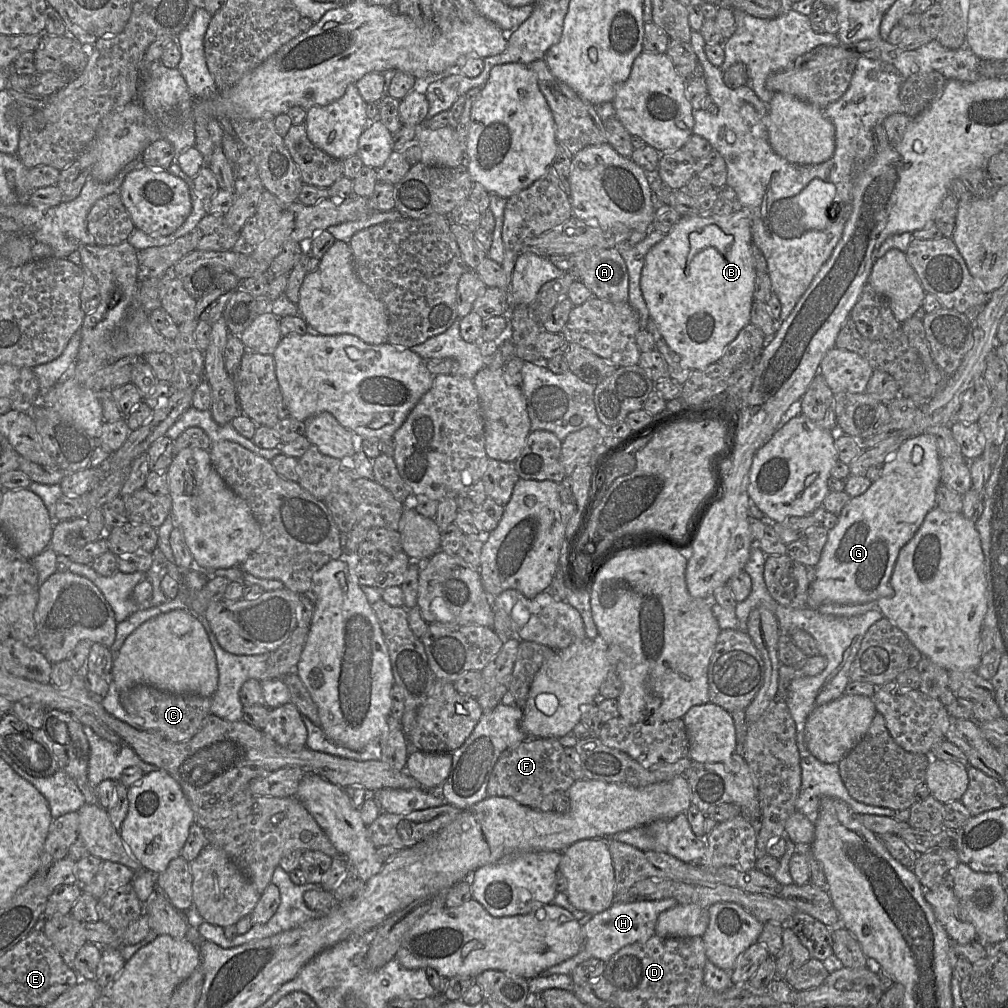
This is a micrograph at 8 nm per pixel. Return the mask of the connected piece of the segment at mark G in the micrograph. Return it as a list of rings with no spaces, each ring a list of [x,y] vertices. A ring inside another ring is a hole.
[[[920,434],[905,440],[895,453],[882,464],[882,473],[878,480],[872,482],[871,486],[863,494],[853,497],[844,506],[841,514],[838,516],[836,526],[828,531],[828,539],[822,550],[818,564],[813,567],[806,567],[810,571],[810,587],[808,589],[807,606],[811,609],[818,609],[823,603],[839,603],[839,604],[862,604],[871,601],[877,601],[881,597],[890,597],[892,589],[890,586],[890,578],[892,571],[900,552],[900,549],[907,544],[916,531],[921,526],[927,513],[936,507],[936,489],[940,484],[940,460],[936,440],[929,434]]]

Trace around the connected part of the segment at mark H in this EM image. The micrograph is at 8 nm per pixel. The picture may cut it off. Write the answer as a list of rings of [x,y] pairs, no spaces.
[[[673,898],[660,900],[641,900],[635,902],[614,902],[608,909],[595,914],[591,920],[582,925],[584,943],[582,949],[573,957],[559,964],[551,966],[544,975],[570,975],[577,965],[590,958],[597,958],[604,962],[617,953],[621,948],[634,944],[644,943],[655,934],[655,926],[659,915],[675,907],[678,902]]]

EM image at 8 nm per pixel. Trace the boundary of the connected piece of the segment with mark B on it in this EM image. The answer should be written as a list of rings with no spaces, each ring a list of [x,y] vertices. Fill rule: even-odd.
[[[742,208],[735,210],[729,215],[719,216],[712,214],[701,214],[697,216],[682,216],[670,233],[666,234],[663,240],[654,245],[648,252],[641,275],[641,291],[652,318],[659,332],[668,346],[679,355],[679,363],[684,368],[690,370],[701,370],[708,365],[717,362],[725,350],[739,334],[740,330],[750,323],[750,313],[753,304],[753,294],[755,290],[756,270],[751,256],[752,233],[751,214]]]

